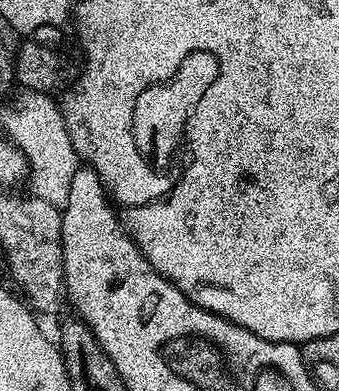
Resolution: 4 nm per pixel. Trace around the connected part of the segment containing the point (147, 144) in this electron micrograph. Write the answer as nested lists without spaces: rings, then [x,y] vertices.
[[[198,53],[198,55],[192,55],[180,69],[176,69],[168,77],[168,81],[164,83],[162,89],[150,89],[146,95],[140,97],[138,109],[136,109],[136,135],[138,135],[138,141],[140,141],[140,145],[144,149],[152,149],[158,159],[164,159],[170,153],[176,137],[180,137],[180,141],[182,141],[184,125],[186,125],[186,113],[190,111],[190,105],[200,97],[200,93],[204,91],[204,87],[210,83],[210,79],[214,77],[214,73],[216,73],[216,61],[212,57],[208,57],[208,55],[200,55]]]

